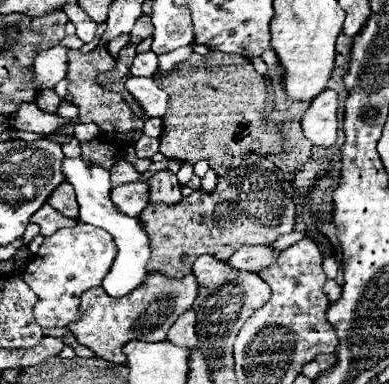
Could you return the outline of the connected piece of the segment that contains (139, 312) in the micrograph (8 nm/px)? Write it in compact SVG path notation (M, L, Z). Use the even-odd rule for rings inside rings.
M151 272L147 280L135 288L133 292L113 298L109 296L101 286L91 288L83 292L81 296L81 320L69 324L69 330L75 334L77 342L87 346L95 352L95 356L121 364L125 362L123 346L129 340L147 340L147 342L161 342L167 338L169 328L175 324L175 320L193 306L193 300L197 296L197 280L193 274L187 274L183 278L171 278L161 272Z

